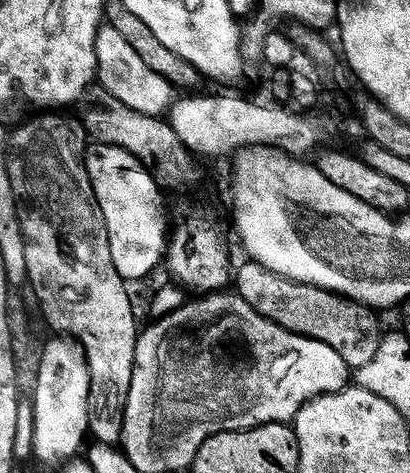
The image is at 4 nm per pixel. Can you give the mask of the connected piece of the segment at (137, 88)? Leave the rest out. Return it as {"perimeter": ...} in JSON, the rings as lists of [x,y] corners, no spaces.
{"perimeter":[[[109,25],[99,26],[94,49],[98,66],[97,82],[108,93],[112,93],[116,101],[124,101],[128,109],[136,109],[145,115],[161,116],[169,112],[170,105],[176,98],[175,88],[164,77],[160,77],[160,73],[152,73],[152,69],[144,65],[142,58],[136,54],[136,49],[124,41],[124,36],[117,29],[112,29]]]}

